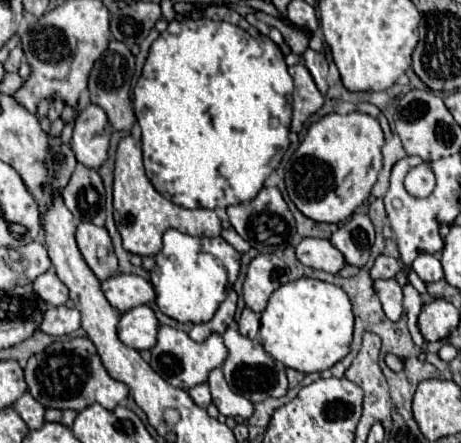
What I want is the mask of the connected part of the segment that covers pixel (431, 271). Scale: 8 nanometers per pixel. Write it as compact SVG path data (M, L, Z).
M419 253L413 261L415 273L421 277L421 281L439 281L443 279L443 267L441 261L429 253Z

